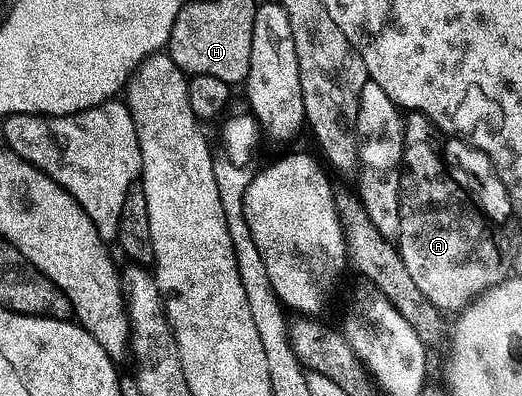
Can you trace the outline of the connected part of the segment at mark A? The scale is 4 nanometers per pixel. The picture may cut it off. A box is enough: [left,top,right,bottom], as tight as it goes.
[397,167,481,313]

